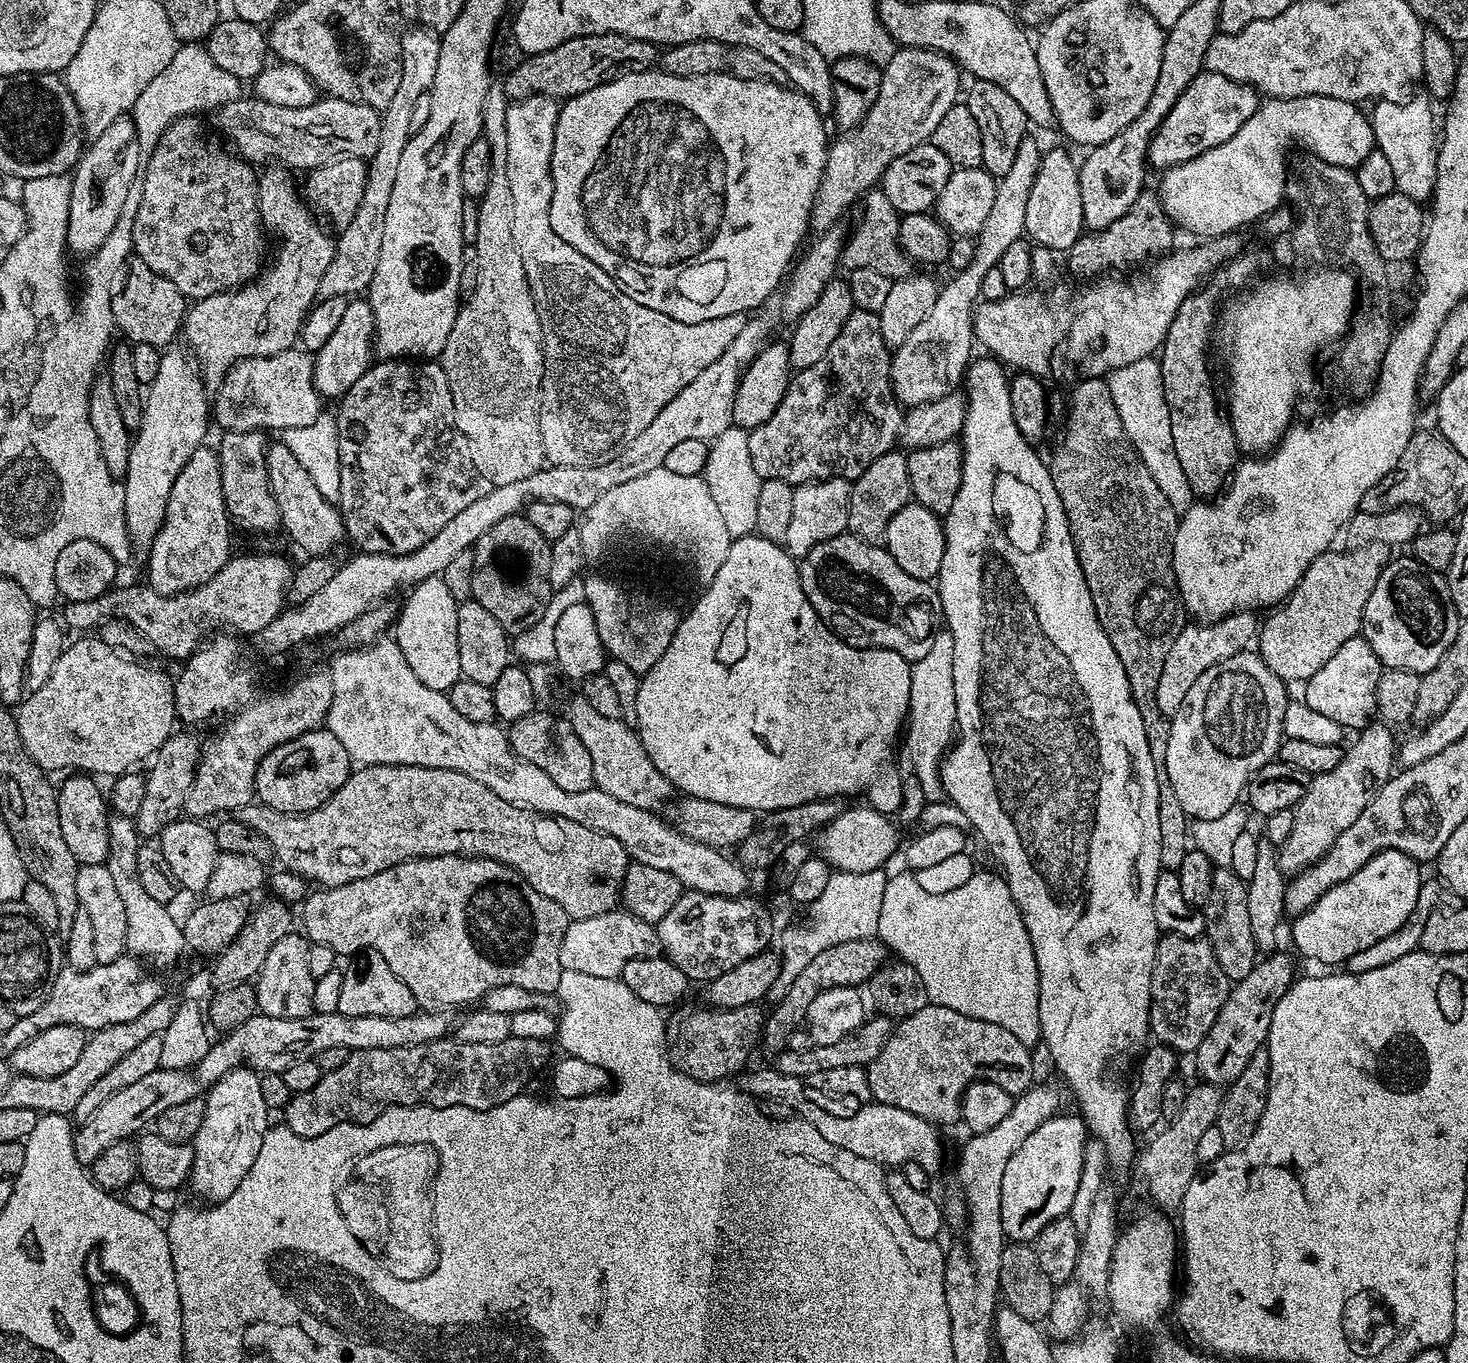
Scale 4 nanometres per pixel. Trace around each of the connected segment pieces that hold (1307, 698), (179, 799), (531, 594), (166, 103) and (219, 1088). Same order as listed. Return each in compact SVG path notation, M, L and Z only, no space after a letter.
M1357 634L1350 642L1342 642L1338 650L1303 685L1302 699L1310 710L1319 710L1325 718L1338 722L1346 730L1367 728L1377 719L1376 695L1378 694L1378 678L1382 671L1379 658L1370 650L1363 635Z
M173 731L166 742L157 750L156 755L151 757L152 769L146 772L146 798L142 798L142 810L138 810L135 816L136 829L141 837L156 838L166 825L174 820L181 819L182 809L186 798L190 794L190 786L194 782L196 767L200 765L202 755L202 743L195 736L195 731Z
M524 514L502 518L502 522L490 526L490 530L478 538L476 547L471 549L474 558L471 599L488 610L504 632L517 634L526 631L545 613L554 591L550 586L551 549L550 541L530 526Z
M198 42L179 45L169 65L138 94L130 110L141 151L149 152L155 148L161 134L177 118L200 114L202 110L212 112L240 100L244 94L242 88L243 81L215 65L205 45Z
M241 1066L217 1082L204 1096L204 1117L198 1134L190 1142L194 1150L190 1188L204 1202L230 1198L234 1190L246 1178L258 1150L262 1150L262 1138L270 1127L270 1109L262 1099L260 1076L252 1068Z

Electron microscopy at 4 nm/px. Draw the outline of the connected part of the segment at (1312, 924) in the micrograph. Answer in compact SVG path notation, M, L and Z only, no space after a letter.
M1398 850L1379 852L1358 874L1326 890L1310 910L1291 921L1293 946L1308 960L1343 965L1358 950L1366 950L1386 938L1386 934L1394 934L1410 918L1418 902L1422 887L1420 868L1417 860Z

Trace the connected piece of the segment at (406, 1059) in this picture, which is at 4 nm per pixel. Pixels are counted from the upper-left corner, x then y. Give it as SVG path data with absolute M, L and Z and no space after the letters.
M512 1035L501 1043L478 1045L463 1043L455 1037L447 1036L424 1045L402 1046L400 1049L358 1049L349 1051L346 1062L338 1070L324 1073L324 1077L311 1090L297 1092L282 1109L283 1127L289 1128L296 1136L309 1140L334 1130L339 1124L369 1124L390 1106L410 1106L428 1104L432 1108L445 1109L446 1106L464 1105L475 1112L485 1112L496 1105L513 1100L521 1095L533 1072L545 1068L551 1061L551 1043L536 1038L520 1038Z

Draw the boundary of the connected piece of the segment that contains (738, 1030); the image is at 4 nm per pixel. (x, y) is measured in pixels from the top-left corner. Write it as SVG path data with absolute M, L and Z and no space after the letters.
M684 1002L671 1013L672 1017L667 1017L668 1061L677 1072L702 1084L715 1084L727 1081L727 1076L735 1077L745 1071L744 1063L761 1043L766 1012L760 1004L707 1011L699 1012Z

